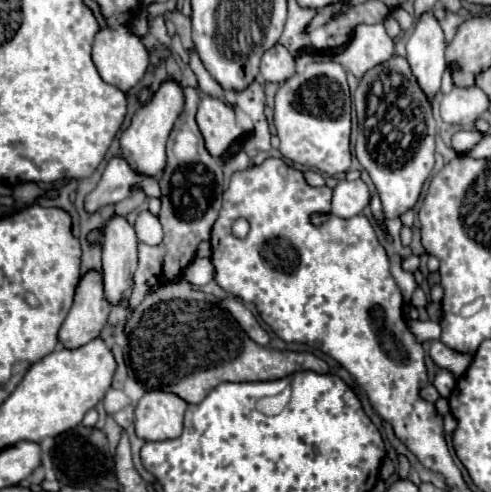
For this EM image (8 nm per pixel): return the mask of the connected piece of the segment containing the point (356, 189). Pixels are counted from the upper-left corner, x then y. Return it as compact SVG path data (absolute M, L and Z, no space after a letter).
M362 179L356 181L338 181L332 197L332 215L336 217L354 217L370 203L370 191Z

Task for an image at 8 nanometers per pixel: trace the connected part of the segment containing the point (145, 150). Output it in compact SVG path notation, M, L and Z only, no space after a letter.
M166 79L158 91L152 95L152 99L148 101L148 105L142 105L134 117L130 127L122 133L120 137L120 155L138 171L144 175L158 175L164 165L166 165L166 139L172 131L174 121L180 117L182 109L184 109L184 89L178 81L174 79Z

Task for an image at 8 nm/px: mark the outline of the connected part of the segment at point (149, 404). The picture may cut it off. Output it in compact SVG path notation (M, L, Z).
M148 391L134 409L136 435L144 441L176 439L182 433L182 417L188 403L174 393Z

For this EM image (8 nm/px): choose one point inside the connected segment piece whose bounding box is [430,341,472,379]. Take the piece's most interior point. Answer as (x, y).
(454, 361)

